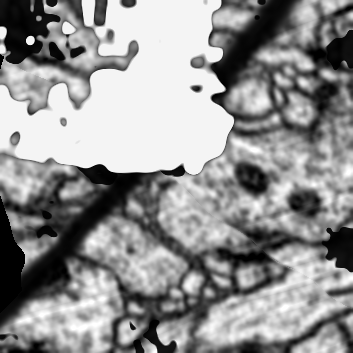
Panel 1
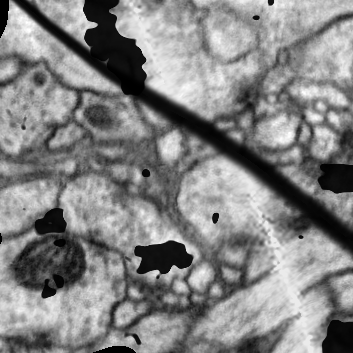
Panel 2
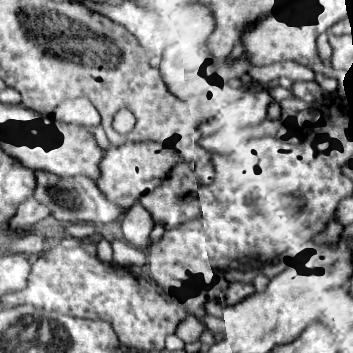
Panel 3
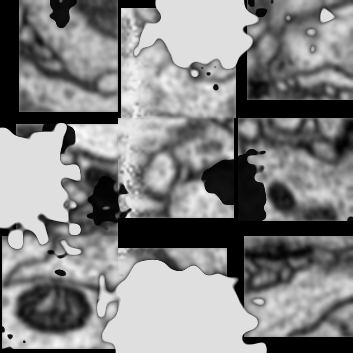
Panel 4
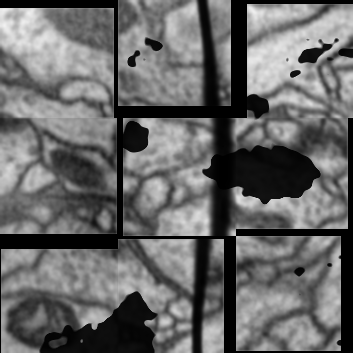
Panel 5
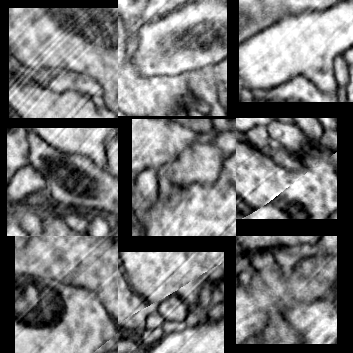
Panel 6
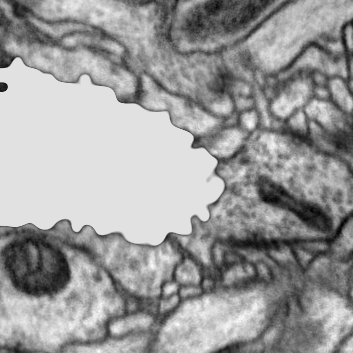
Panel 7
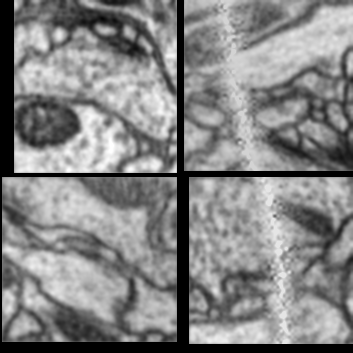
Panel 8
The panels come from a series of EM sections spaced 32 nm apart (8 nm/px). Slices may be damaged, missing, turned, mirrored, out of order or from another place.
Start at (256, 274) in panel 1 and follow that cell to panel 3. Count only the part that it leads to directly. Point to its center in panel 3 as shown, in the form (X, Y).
(238, 292)

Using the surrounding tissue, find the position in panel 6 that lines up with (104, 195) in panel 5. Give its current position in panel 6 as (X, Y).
(96, 203)

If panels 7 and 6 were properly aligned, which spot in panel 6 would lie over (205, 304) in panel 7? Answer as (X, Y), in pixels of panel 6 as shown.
(187, 339)

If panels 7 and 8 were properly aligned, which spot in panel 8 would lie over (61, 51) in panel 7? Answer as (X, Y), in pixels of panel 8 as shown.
(54, 254)

